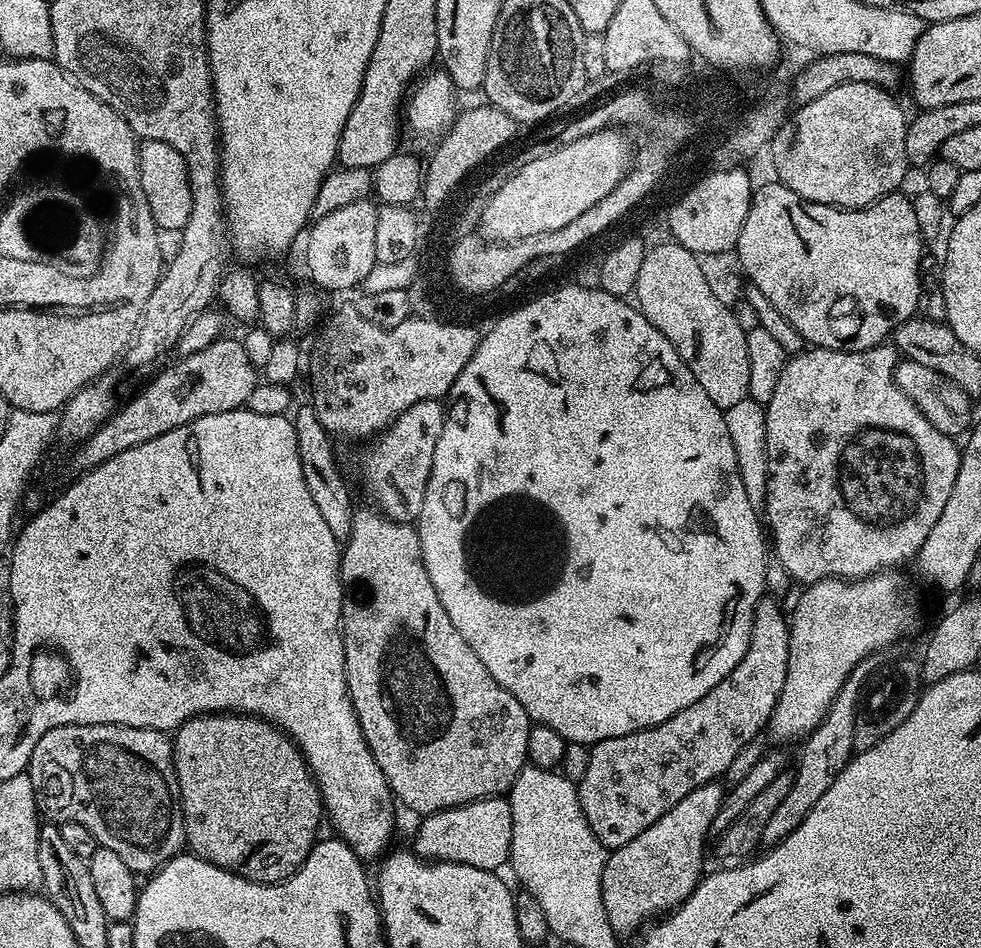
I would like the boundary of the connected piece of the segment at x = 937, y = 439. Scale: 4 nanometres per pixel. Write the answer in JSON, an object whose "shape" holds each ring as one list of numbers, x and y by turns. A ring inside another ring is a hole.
{"shape":[[808,346,796,355,789,355,784,363,773,397,764,409,766,459,769,470,762,512,766,517,766,528,770,533,771,543,774,545,775,559,780,562,797,585,800,583,800,586,807,586,819,580,833,578,864,580,867,576,873,576,875,572,899,569,904,566,900,564,906,563,907,560,909,563,915,557,920,551,922,542,926,542,926,534,934,530,934,522,942,518,946,498,950,498,950,490,954,490,954,478,958,478,962,448,953,437,942,434,942,430,934,430,934,426,930,426,922,410,918,410,913,400,896,385,897,363,897,353,888,346,868,348,865,352,847,352]]}

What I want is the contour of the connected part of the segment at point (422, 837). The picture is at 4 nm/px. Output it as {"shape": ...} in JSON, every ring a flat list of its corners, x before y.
{"shape":[[486,796,483,800,471,800,457,808,447,808,423,817,416,828,417,856,429,862,451,862,478,866,478,870,496,872,509,863,512,819,510,806,504,796]]}

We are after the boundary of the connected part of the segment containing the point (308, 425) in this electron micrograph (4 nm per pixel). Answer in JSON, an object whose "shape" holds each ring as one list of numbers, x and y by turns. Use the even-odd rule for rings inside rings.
{"shape":[[304,402,304,405,300,409,298,408,295,409,297,412,292,420,292,425,296,431,296,441,298,442,298,458,302,462,302,478,306,478,310,498,314,498,318,511,326,521,326,526,330,526,330,534,334,534,336,540,347,542,352,536,356,508,354,503,352,504,351,494,348,493,348,484,344,481,339,466,336,465,336,452,332,449,333,437,326,430,326,426,322,426,311,403]]}

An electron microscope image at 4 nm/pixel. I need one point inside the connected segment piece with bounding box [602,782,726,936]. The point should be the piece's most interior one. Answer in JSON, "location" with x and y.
{"location":[650,876]}

